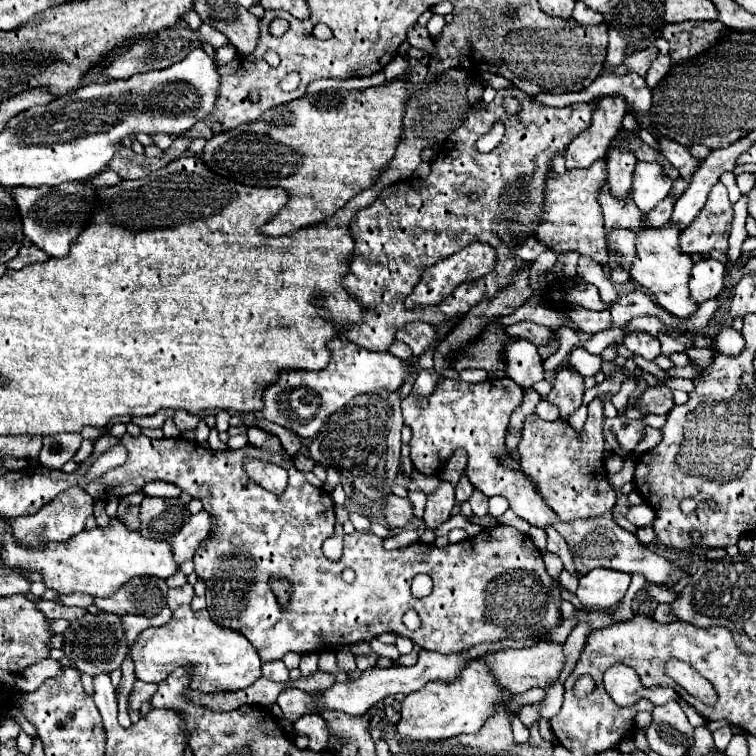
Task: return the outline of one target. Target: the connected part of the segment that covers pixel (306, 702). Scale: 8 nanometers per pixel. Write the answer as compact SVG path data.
M286 689L278 697L278 705L284 711L284 717L290 723L294 723L304 713L316 713L312 709L312 701L316 701L316 695L318 693L304 693L304 691L298 691L298 689Z

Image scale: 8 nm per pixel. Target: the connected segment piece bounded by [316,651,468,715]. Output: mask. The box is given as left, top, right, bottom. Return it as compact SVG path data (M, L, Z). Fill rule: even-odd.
M420 651L418 663L412 667L372 667L362 671L360 679L354 681L344 681L344 683L334 683L330 689L322 691L318 701L316 701L316 711L342 711L348 715L364 715L372 705L382 701L386 695L396 695L396 693L412 693L422 689L428 681L454 681L460 673L460 669L468 661L460 657L460 653L450 653L450 655L440 655L432 651Z

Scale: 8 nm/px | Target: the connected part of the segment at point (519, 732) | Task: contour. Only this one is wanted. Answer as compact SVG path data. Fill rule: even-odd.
M512 717L512 733L514 733L516 743L526 743L528 737L530 737L528 729L522 725L522 721L518 717Z

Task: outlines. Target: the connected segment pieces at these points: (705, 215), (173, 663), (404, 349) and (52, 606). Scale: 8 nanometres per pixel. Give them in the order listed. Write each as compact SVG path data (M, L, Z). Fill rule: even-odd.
M714 185L704 209L680 233L680 253L710 253L714 249L728 251L728 235L732 227L732 203L728 201L726 187Z
M180 605L170 623L144 629L132 643L132 659L136 665L136 677L146 683L160 683L176 667L186 667L190 671L190 689L200 693L240 691L262 675L262 661L244 635L216 625L206 609L192 611L190 605Z
M394 341L394 343L388 347L388 353L396 355L396 357L400 357L400 359L412 359L412 357L414 357L412 351L410 351L410 347L408 347L406 343L402 343L402 341Z
M36 601L36 609L44 613L46 619L72 619L72 617L82 617L86 611L78 607L62 607L54 601Z

